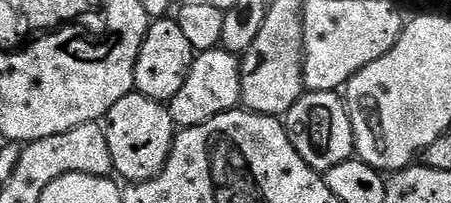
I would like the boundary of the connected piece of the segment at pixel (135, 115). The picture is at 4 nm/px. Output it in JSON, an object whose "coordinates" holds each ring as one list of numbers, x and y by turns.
{"coordinates":[[134,91,109,107,103,130,105,139,109,139,109,155,113,155,115,173,123,176,127,183,148,181,161,172,169,159,177,132,170,108,164,102]]}

